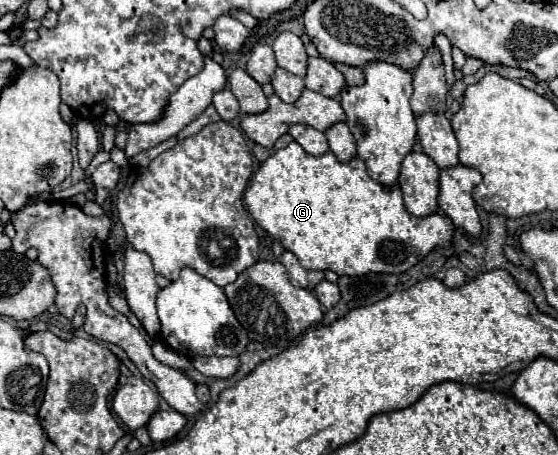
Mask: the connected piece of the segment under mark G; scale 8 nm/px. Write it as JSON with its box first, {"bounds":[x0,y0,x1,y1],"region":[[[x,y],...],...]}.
{"bounds":[245,141,455,277],"region":[[[295,141],[273,153],[259,167],[245,191],[245,203],[257,225],[261,225],[273,239],[279,239],[305,269],[331,269],[337,275],[347,277],[367,273],[405,273],[423,261],[435,247],[451,247],[455,231],[451,219],[443,213],[431,213],[427,217],[411,215],[403,207],[401,187],[393,185],[385,189],[379,181],[369,177],[367,167],[359,157],[353,157],[347,163],[341,163],[331,151],[315,157],[305,153]]]}

